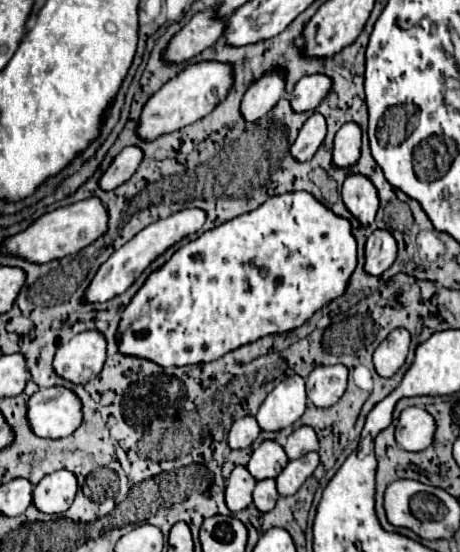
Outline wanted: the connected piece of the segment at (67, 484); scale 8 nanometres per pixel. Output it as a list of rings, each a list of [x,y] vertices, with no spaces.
[[[62,469],[46,475],[32,491],[32,505],[40,513],[64,513],[76,495],[76,477]]]

